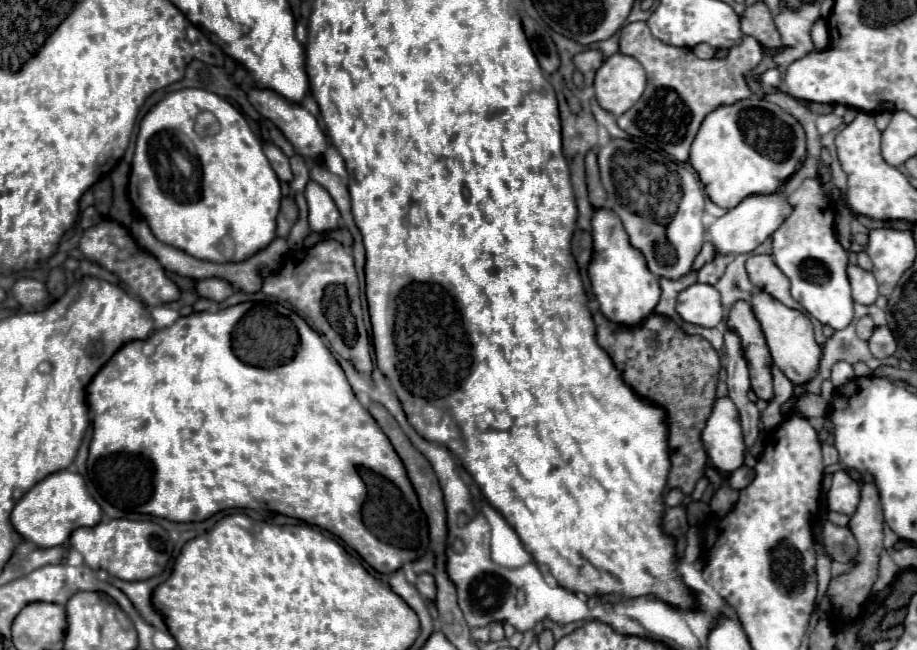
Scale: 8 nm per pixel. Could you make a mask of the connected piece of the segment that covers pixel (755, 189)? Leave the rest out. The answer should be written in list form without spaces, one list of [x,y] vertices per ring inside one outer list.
[[[738,100],[730,106],[716,108],[702,122],[698,136],[694,138],[694,144],[690,148],[690,164],[698,172],[702,184],[706,188],[706,194],[710,196],[710,200],[714,204],[718,204],[720,208],[726,208],[726,210],[738,206],[750,194],[776,192],[780,188],[780,184],[802,166],[804,158],[806,158],[804,128],[800,126],[800,122],[794,120],[794,116],[790,116],[780,106],[776,106],[768,100],[760,100],[760,102]]]

